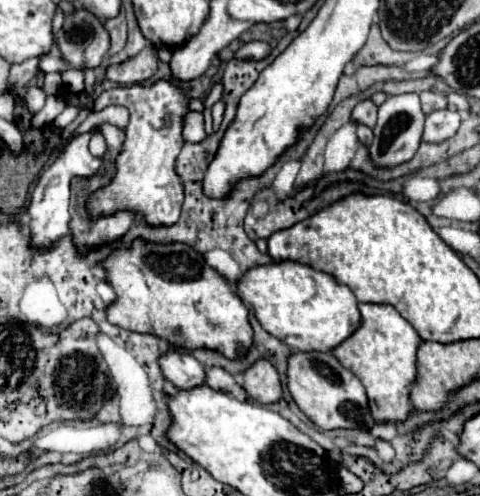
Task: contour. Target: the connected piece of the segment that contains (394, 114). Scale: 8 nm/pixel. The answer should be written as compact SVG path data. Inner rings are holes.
M405 93L405 95L387 97L387 101L379 107L379 121L373 129L375 139L369 145L369 157L371 157L373 165L397 167L397 165L409 161L415 155L415 151L419 149L421 135L423 135L423 123L425 123L425 113L421 111L419 95Z

